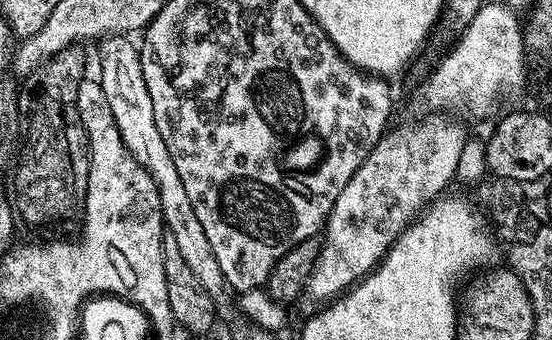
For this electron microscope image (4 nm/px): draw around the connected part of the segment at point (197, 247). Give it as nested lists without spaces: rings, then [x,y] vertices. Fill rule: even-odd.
[[[123,34],[108,35],[100,41],[99,74],[97,81],[103,88],[107,106],[119,128],[120,138],[128,152],[155,180],[161,205],[161,221],[164,229],[175,236],[175,245],[183,256],[187,268],[195,275],[195,280],[203,284],[203,292],[211,296],[214,311],[218,315],[229,316],[235,312],[235,294],[229,281],[223,276],[223,268],[219,268],[219,260],[215,260],[215,252],[203,232],[203,224],[199,216],[195,216],[195,208],[183,189],[183,180],[179,180],[179,172],[175,168],[175,160],[167,152],[167,144],[163,144],[163,136],[159,136],[159,128],[155,128],[155,112],[151,108],[151,96],[147,93],[147,84],[143,84],[143,68],[141,55],[136,43]]]

